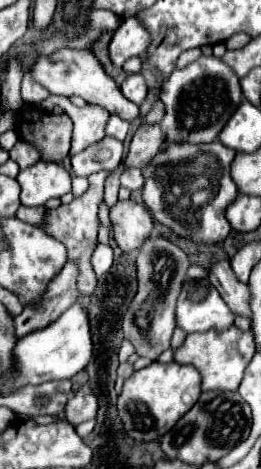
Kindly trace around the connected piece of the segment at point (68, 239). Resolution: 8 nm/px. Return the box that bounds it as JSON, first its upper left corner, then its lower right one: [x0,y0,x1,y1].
[45,172,109,294]

